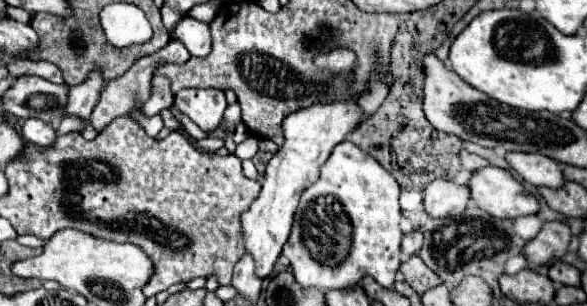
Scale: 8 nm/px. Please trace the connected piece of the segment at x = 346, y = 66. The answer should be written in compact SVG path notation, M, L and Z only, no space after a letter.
M335 49L331 53L319 53L315 57L315 65L329 69L333 73L351 73L355 67L355 53L349 49Z

